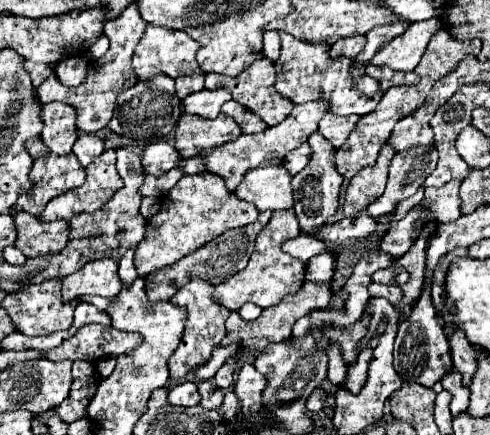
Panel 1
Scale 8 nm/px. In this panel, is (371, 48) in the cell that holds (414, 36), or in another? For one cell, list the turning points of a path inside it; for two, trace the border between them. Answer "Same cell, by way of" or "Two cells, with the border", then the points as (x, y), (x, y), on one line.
Two cells, with the border (372, 62), (374, 56), (386, 44), (389, 44), (394, 38), (398, 38), (398, 36), (406, 32), (410, 22)

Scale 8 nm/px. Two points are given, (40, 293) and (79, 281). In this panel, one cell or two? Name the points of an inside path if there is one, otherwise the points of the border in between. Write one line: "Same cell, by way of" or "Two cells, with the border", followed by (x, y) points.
Two cells, with the border (63, 279), (62, 289), (60, 290), (60, 300), (63, 300), (65, 303), (70, 303), (73, 300), (79, 299)

